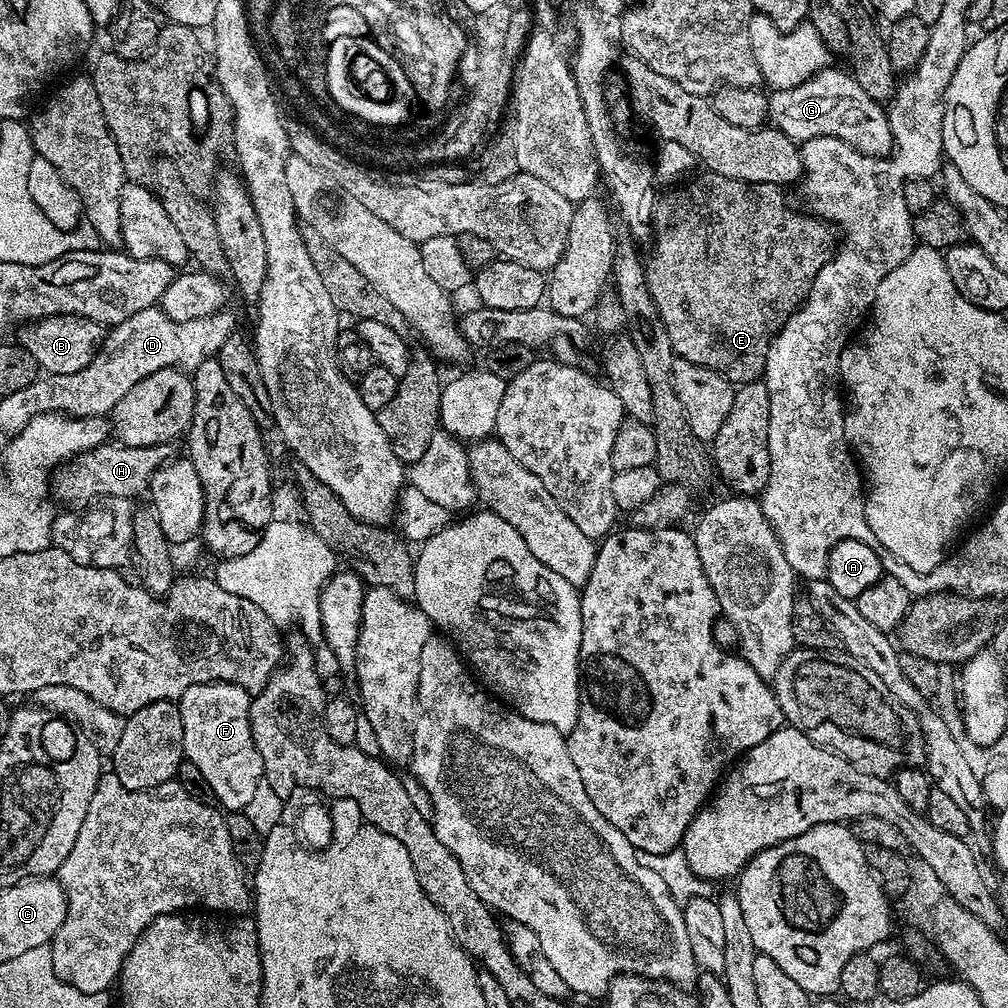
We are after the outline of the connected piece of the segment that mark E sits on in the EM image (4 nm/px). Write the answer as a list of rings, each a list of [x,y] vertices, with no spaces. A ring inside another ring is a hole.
[[[705,171],[703,175],[697,180],[689,179],[671,190],[665,191],[668,193],[665,196],[663,193],[657,199],[652,209],[650,221],[652,236],[654,241],[656,240],[656,249],[653,250],[652,257],[649,259],[647,257],[644,277],[648,292],[652,295],[654,306],[658,306],[658,314],[662,318],[666,334],[670,336],[670,346],[673,353],[679,359],[694,362],[694,366],[706,366],[706,370],[714,370],[725,376],[733,386],[739,386],[763,377],[766,354],[772,345],[772,339],[780,333],[780,328],[783,327],[788,317],[804,303],[819,270],[832,259],[836,248],[836,243],[834,244],[835,233],[829,223],[804,212],[799,215],[798,209],[788,205],[788,200],[784,197],[785,189],[779,184],[751,184],[745,180],[726,178],[722,174],[709,171]]]

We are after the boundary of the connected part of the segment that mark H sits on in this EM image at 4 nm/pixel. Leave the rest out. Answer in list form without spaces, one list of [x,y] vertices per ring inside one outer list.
[[[105,442],[99,444],[97,448],[91,448],[90,450],[86,450],[82,454],[78,454],[77,456],[72,457],[72,459],[70,460],[64,461],[64,463],[61,464],[60,467],[52,473],[50,477],[51,495],[55,497],[55,499],[59,501],[61,505],[63,505],[62,503],[64,503],[64,506],[80,506],[76,504],[88,504],[92,499],[95,498],[95,496],[108,496],[104,498],[128,498],[124,496],[136,496],[140,491],[143,490],[143,488],[145,491],[145,489],[147,489],[149,485],[151,485],[152,476],[157,472],[157,470],[160,469],[163,464],[167,464],[169,460],[173,459],[174,452],[172,452],[172,450],[174,450],[172,444],[155,444],[154,446],[138,446],[137,448],[135,448],[134,446],[126,446],[125,444],[118,444],[115,442]]]

